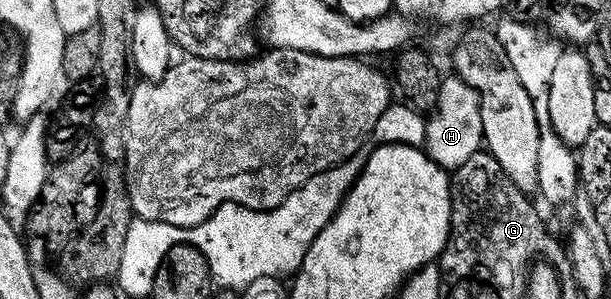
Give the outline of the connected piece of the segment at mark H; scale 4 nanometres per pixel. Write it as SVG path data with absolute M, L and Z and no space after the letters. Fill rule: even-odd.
M442 76L437 104L425 122L424 152L428 153L429 158L442 169L452 171L467 163L471 155L482 152L484 140L479 94L459 76Z

